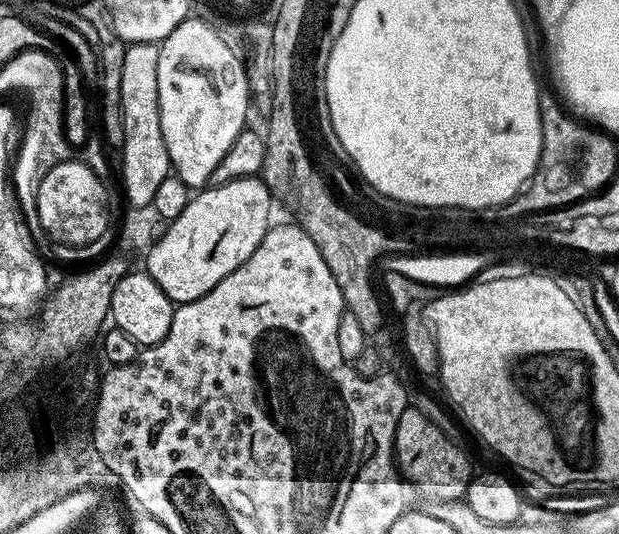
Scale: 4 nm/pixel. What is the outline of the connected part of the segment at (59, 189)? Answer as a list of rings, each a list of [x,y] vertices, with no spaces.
[[[62,160],[52,163],[40,177],[37,196],[38,220],[50,241],[58,245],[87,246],[97,242],[109,225],[109,194],[104,179],[86,161]]]

